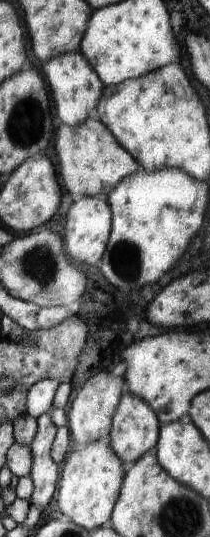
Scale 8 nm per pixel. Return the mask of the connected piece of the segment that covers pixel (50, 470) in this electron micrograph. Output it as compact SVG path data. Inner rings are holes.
M52 404L51 409L47 410L43 415L37 418L38 428L35 437L30 445L31 455L32 455L32 466L29 472L31 479L34 483L34 490L29 501L31 504L35 504L42 511L44 507L53 499L53 493L57 489L57 481L59 481L59 468L58 465L53 461L51 457L52 443L55 441L57 427L53 424L51 420L51 412L55 409Z

